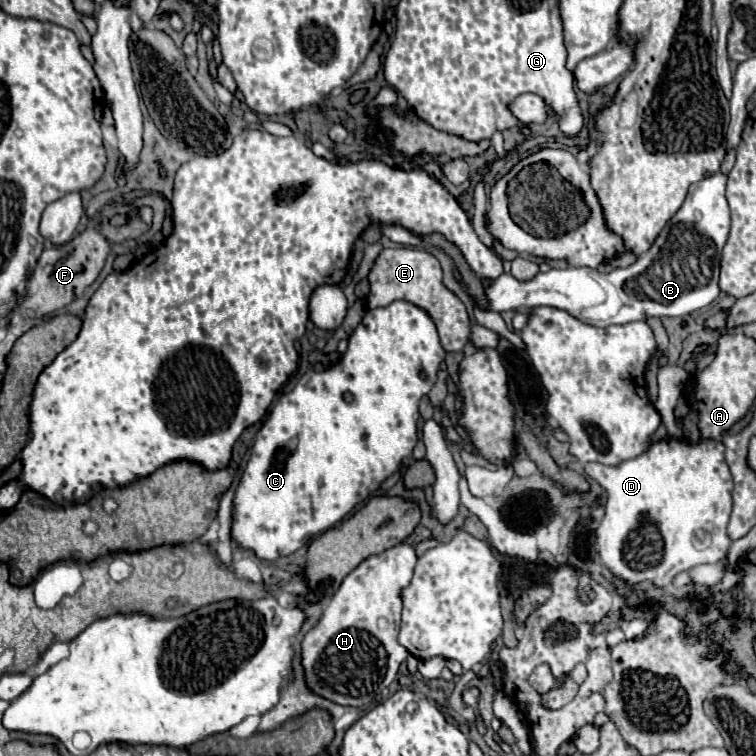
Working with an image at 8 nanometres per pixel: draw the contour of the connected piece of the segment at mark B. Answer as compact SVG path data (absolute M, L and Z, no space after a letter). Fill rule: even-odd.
M717 172L691 184L683 206L661 230L655 244L631 266L615 268L609 274L581 266L569 266L563 270L551 268L549 272L539 272L535 278L525 282L513 278L511 274L501 274L485 288L489 308L495 312L505 312L551 306L565 310L585 324L605 328L647 318L679 318L711 306L721 294L721 288L717 286L721 272L721 250L729 238L731 226L729 204L725 202L725 182L727 176ZM689 268L693 276L689 276Z

